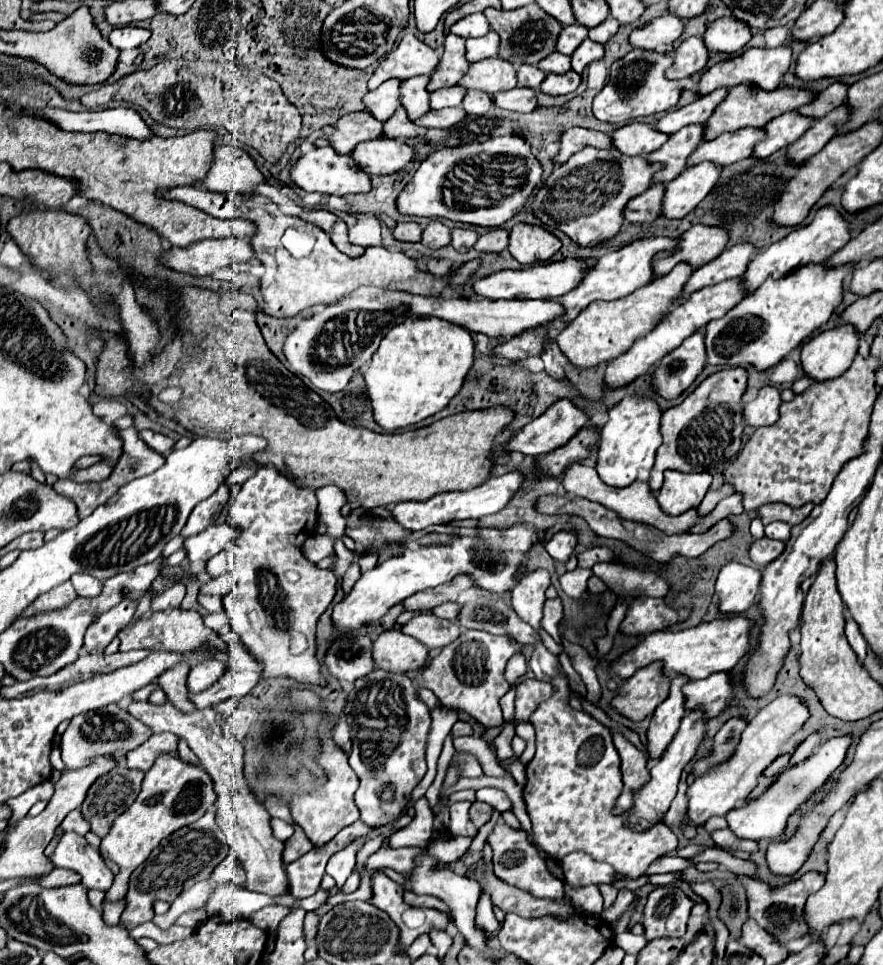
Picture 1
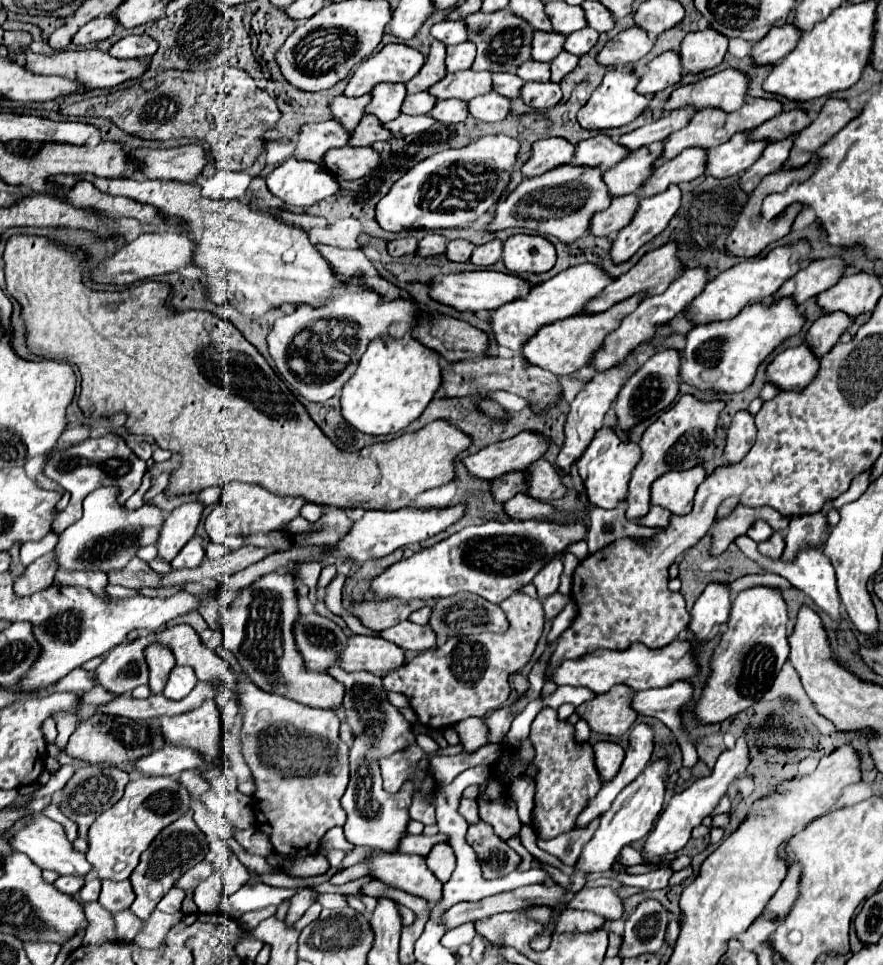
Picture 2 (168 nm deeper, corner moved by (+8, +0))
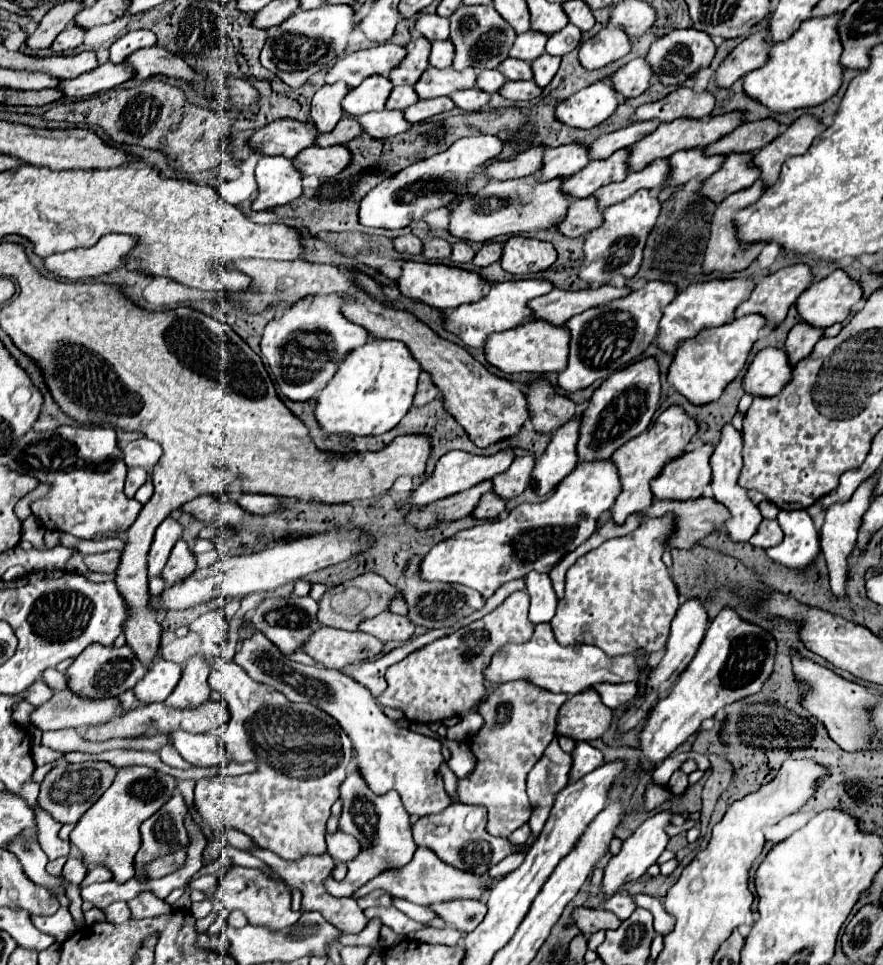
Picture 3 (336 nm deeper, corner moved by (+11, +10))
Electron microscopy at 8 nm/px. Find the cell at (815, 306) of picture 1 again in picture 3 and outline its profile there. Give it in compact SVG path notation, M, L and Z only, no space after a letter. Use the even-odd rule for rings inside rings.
M748 315L742 319L734 319L732 323L720 325L716 329L706 329L700 337L692 341L684 341L680 345L670 369L668 369L668 383L674 387L676 393L684 395L692 405L706 405L716 401L724 387L740 373L744 367L748 353L758 337L758 331L764 327L764 317Z

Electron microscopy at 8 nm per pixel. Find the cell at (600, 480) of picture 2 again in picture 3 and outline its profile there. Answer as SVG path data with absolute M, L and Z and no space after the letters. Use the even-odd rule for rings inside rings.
M610 461L580 463L558 483L554 495L546 501L532 505L522 503L500 521L484 521L434 545L422 559L420 577L428 581L460 583L476 589L488 599L498 587L512 579L522 579L530 571L548 573L560 559L572 553L596 531L600 515L614 505L618 493L620 479Z

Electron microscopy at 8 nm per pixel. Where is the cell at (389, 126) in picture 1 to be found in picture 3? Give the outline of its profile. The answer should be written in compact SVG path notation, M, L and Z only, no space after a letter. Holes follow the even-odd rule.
M340 119L340 123L336 125L336 129L332 133L320 133L316 137L316 145L318 147L344 145L350 139L354 139L356 135L360 135L360 125L356 125L356 121L352 121L352 119Z

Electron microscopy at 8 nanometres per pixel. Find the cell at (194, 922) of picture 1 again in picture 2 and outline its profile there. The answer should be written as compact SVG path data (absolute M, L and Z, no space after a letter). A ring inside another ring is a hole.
M153 911L153 915L145 921L145 929L135 937L135 943L139 947L147 947L147 949L157 949L155 941L165 939L165 935L169 933L169 929L173 925L177 925L181 919L185 917L183 911L177 911L173 915L165 915L161 911Z

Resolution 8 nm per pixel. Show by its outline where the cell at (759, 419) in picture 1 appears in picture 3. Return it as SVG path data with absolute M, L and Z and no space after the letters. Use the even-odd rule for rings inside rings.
M726 425L722 429L722 439L720 439L720 443L716 445L716 449L714 449L712 457L710 457L710 467L712 467L714 501L724 505L730 511L730 519L724 523L728 537L734 543L748 541L756 533L756 529L758 529L758 525L762 521L762 515L760 515L758 507L750 501L746 489L742 489L738 485L738 477L740 477L740 469L742 469L742 433L738 433L732 425Z

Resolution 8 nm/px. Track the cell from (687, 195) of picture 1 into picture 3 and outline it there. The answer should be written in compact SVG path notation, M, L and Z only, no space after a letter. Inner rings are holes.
M648 189L636 191L632 197L604 209L602 225L586 235L582 247L584 259L578 269L578 277L586 281L590 287L600 287L620 277L632 279L640 269L646 237L652 231L658 215L660 215L660 201L656 199L656 193Z

